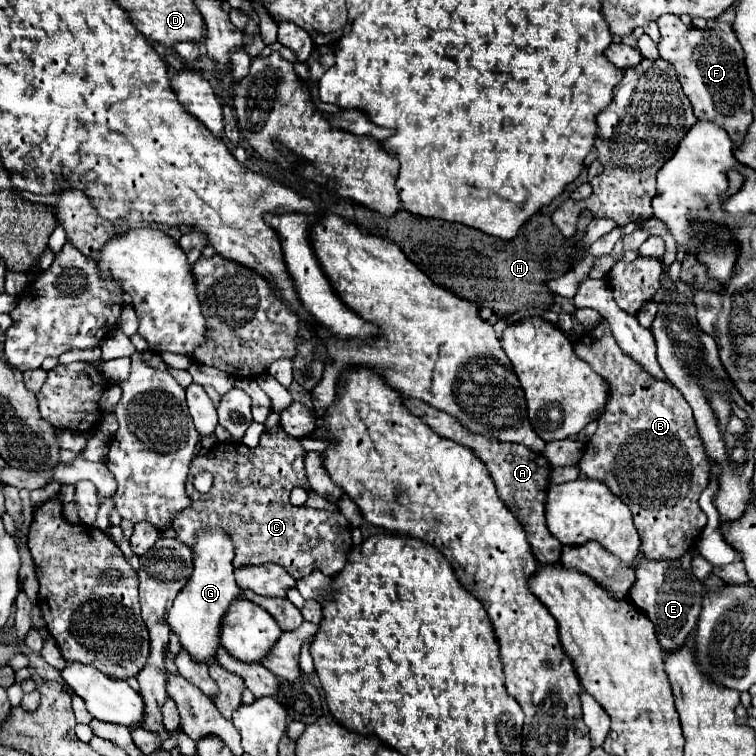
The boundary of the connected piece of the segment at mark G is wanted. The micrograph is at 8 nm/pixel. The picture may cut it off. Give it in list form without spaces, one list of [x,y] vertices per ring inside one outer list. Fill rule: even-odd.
[[[205,527],[203,531],[199,531],[199,535],[195,535],[195,545],[191,547],[191,551],[193,573],[169,611],[169,627],[179,635],[183,649],[187,649],[187,653],[197,663],[205,663],[215,655],[219,647],[219,631],[225,611],[239,597],[239,587],[233,577],[235,547],[231,543],[231,537],[223,533],[223,529]]]

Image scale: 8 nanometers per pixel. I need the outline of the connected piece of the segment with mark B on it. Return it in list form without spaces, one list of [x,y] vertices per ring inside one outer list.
[[[601,321],[589,335],[583,335],[575,343],[575,355],[589,363],[595,373],[609,383],[609,403],[605,407],[605,415],[599,419],[599,427],[589,441],[593,449],[583,451],[583,457],[577,465],[579,471],[589,479],[603,481],[631,509],[641,537],[637,559],[679,559],[687,551],[695,549],[707,523],[707,515],[701,511],[697,501],[701,491],[709,485],[709,463],[689,403],[671,383],[653,379],[639,363],[627,357],[615,343],[607,321]]]

